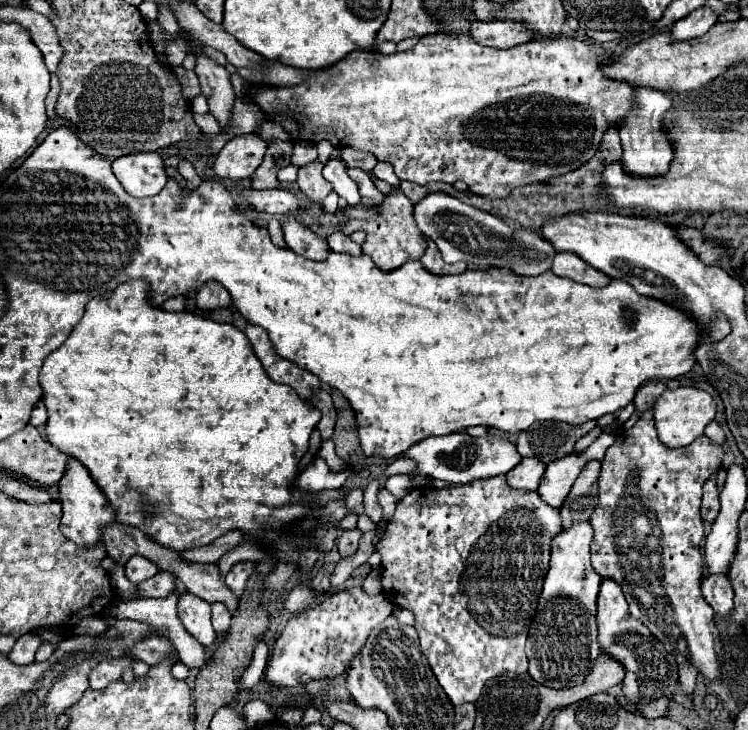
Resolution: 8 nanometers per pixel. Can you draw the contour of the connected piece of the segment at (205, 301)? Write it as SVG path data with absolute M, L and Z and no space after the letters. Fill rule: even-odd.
M206 283L198 289L196 303L200 309L226 309L232 305L232 297L220 283Z

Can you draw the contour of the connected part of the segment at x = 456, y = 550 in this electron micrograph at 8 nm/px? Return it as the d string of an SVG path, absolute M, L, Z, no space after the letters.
M504 475L446 489L414 487L398 501L384 535L376 543L376 551L382 555L384 595L414 613L420 649L454 705L474 703L486 681L506 671L528 671L524 643L550 565L550 545L560 531L558 509L546 505L538 493L510 489Z

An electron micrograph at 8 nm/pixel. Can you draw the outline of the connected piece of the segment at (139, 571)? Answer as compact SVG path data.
M134 555L124 565L124 571L126 571L126 577L138 585L138 583L154 577L158 572L158 567L154 567L154 563L150 563L150 559L144 559L141 555Z

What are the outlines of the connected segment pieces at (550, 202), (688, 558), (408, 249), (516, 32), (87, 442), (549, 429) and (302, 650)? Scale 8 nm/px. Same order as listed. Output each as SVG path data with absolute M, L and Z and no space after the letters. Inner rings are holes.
M608 127L608 131L604 133L604 139L602 139L602 145L600 149L596 151L596 155L584 163L582 167L578 167L576 171L572 173L566 173L562 177L556 177L556 179L548 179L544 183L536 183L536 185L526 185L526 187L520 187L520 189L514 189L512 195L508 195L506 199L486 199L486 197L480 197L480 195L474 195L470 191L464 191L464 193L458 193L452 185L446 185L444 191L458 197L460 201L472 205L472 207L478 207L478 209L486 209L488 213L494 213L496 217L502 217L502 219L512 219L516 223L520 223L524 229L528 231L536 231L540 233L544 223L548 219L556 219L556 217L562 217L566 213L574 213L574 211L598 211L598 209L606 209L606 203L602 203L600 199L590 199L594 187L598 187L598 179L600 179L600 173L602 173L602 167L606 163L612 163L614 159L620 159L622 157L622 147L620 147L620 137L618 137L618 129L616 127Z
M650 405L648 411L642 413L642 417L636 421L636 425L624 433L618 435L616 443L612 447L608 447L604 459L602 459L602 471L600 471L600 479L598 479L598 505L594 509L594 515L590 519L592 527L594 527L594 541L592 541L592 567L596 569L596 573L600 577L610 577L614 581L620 583L626 601L630 605L630 615L636 617L640 623L644 623L650 633L666 647L666 651L670 651L676 657L676 663L690 663L694 665L708 681L722 681L726 677L724 673L724 665L722 665L722 655L724 655L724 643L722 637L714 625L714 613L710 611L710 605L704 601L702 593L700 593L700 583L702 583L702 575L704 575L704 563L702 563L702 539L704 539L704 521L700 515L700 503L702 503L702 485L708 479L710 473L714 473L724 459L724 449L720 445L710 443L708 439L696 439L690 447L684 449L668 449L666 445L660 443L660 439L656 437L656 427L654 427L654 415L652 415L654 407Z
M394 187L390 193L386 193L382 203L374 203L372 199L364 197L362 205L376 207L378 213L370 219L352 219L350 223L344 225L344 229L366 231L366 239L362 243L362 253L370 255L378 267L382 267L384 271L392 271L392 269L400 267L406 259L420 259L424 255L428 239L426 239L426 235L422 235L422 231L418 231L414 217L412 217L414 203L402 193L400 187Z
M474 21L468 35L480 45L490 45L498 49L514 47L532 41L536 37L532 31L528 31L526 25L512 23L512 21L488 21L488 23Z
M144 279L122 283L118 289L114 289L114 295L92 299L86 305L86 313L78 323L78 327L74 327L74 331L62 343L62 347L58 347L54 353L46 357L46 363L42 365L40 371L40 385L42 385L42 401L48 411L46 439L58 451L78 459L90 471L92 479L110 499L110 505L118 511L118 523L140 529L144 535L148 535L152 541L160 545L166 545L176 551L188 551L212 543L226 531L240 529L244 531L246 537L252 537L258 545L262 545L268 551L272 545L278 543L278 539L282 539L284 535L292 535L288 527L294 521L302 517L312 517L312 509L308 505L312 503L314 495L296 491L294 481L298 477L298 461L308 449L310 433L320 421L318 409L312 403L302 401L292 387L274 383L266 375L260 359L254 355L246 335L242 335L242 331L238 331L234 325L216 323L190 311L172 313L164 311L158 305L152 305L150 283L146 283Z
M546 421L546 423L534 423L526 431L518 433L516 449L522 457L538 457L545 465L574 453L574 443L578 437L586 435L592 427L596 427L596 421L588 421L580 427Z
M350 587L326 597L322 603L286 623L282 635L274 643L272 657L264 673L266 681L280 687L296 687L306 681L336 679L338 675L344 675L372 629L390 617L392 607L394 605L384 595L368 597L360 587Z

